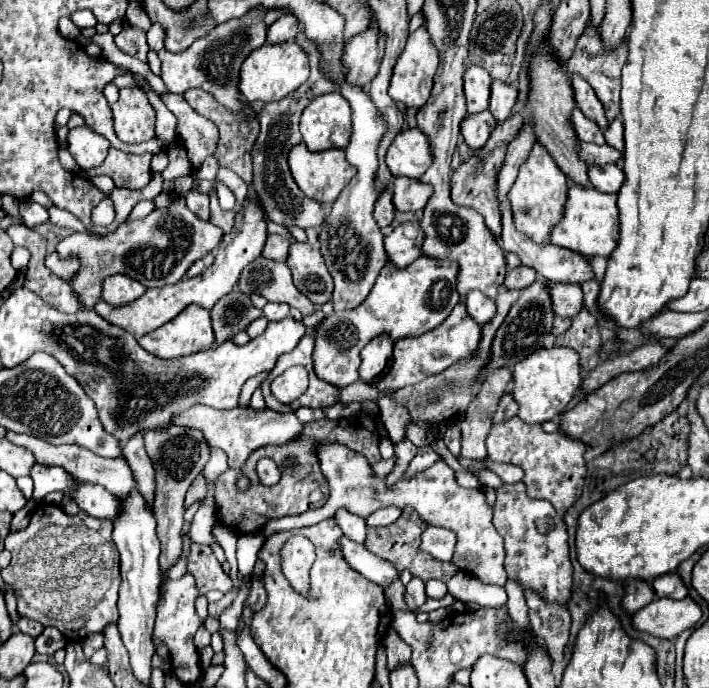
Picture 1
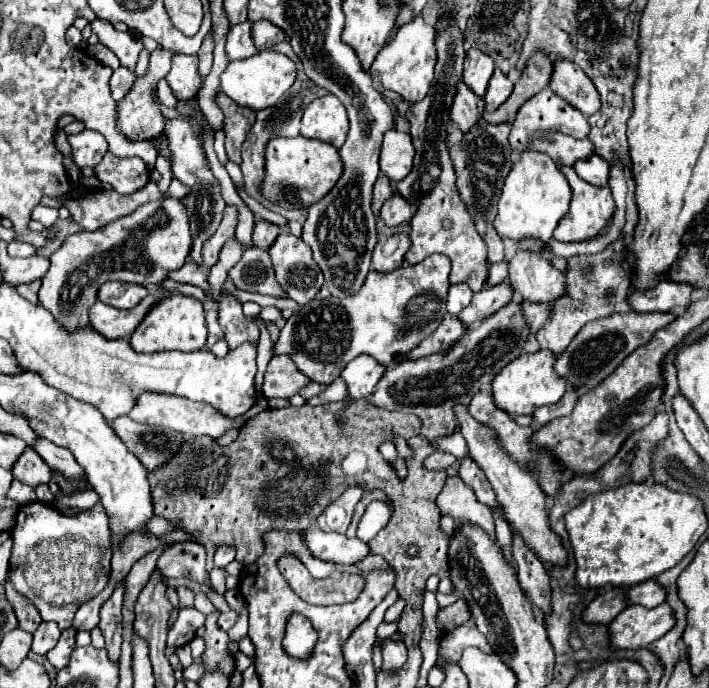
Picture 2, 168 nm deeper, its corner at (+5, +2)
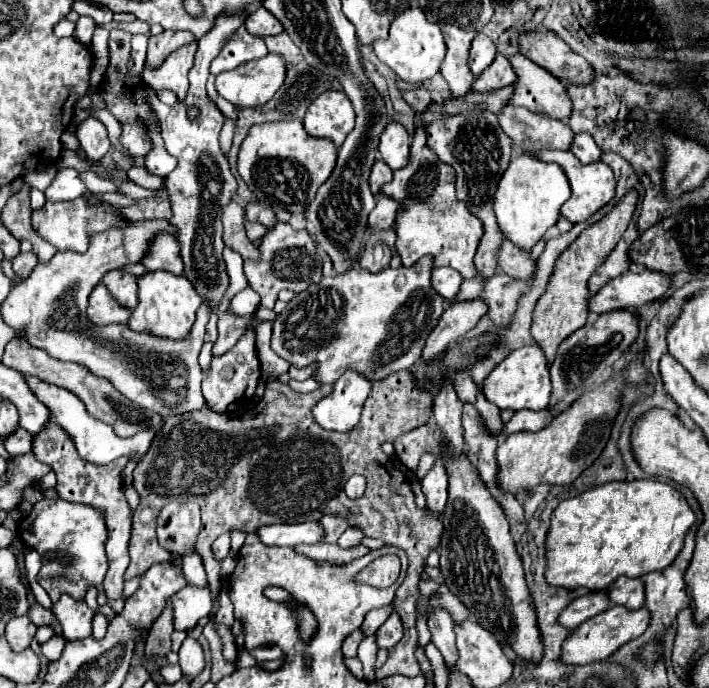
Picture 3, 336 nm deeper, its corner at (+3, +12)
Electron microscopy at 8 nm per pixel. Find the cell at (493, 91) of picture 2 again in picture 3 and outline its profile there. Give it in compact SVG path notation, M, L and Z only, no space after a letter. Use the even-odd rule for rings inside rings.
M497 54L493 64L487 66L479 74L479 78L473 80L471 88L477 90L477 92L487 92L487 90L497 90L497 88L511 86L513 80L517 80L517 76L515 76L509 60L505 56L501 56L501 54Z

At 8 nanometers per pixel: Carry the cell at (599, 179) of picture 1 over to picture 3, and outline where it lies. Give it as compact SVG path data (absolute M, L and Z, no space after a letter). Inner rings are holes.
M581 132L581 134L575 134L573 136L573 142L571 142L571 152L583 162L583 164L591 164L593 160L599 160L601 158L601 148L595 144L595 140Z

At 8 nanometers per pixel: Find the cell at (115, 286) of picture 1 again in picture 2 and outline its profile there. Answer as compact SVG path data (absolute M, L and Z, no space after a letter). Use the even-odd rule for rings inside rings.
M107 282L99 288L99 300L115 308L133 308L139 300L147 296L147 288L141 284L127 282Z

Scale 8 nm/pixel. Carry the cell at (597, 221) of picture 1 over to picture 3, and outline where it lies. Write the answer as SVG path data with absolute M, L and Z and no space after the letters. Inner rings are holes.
M549 148L537 150L533 154L539 160L543 160L543 162L559 164L563 168L563 172L567 174L567 180L569 180L569 186L571 186L571 198L561 206L561 216L565 216L573 224L587 220L591 214L595 214L601 206L605 206L615 196L615 178L613 178L613 172L601 160L599 162L591 162L591 164L581 164L573 152L569 152L569 150L565 150L565 152L563 150L549 150Z

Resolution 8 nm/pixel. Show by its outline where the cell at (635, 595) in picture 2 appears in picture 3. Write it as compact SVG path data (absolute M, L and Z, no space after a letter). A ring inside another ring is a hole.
M621 576L619 580L615 580L611 584L611 588L607 590L607 598L611 604L617 606L625 606L627 610L637 610L643 606L645 602L645 586L641 584L641 578L633 580L627 576Z

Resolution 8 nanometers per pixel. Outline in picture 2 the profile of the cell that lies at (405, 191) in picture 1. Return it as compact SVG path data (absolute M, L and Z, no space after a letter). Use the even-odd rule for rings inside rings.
M393 192L393 196L381 208L381 218L387 226L405 224L413 218L413 214L415 214L415 206L409 204L407 200L403 200L403 196L399 192Z

